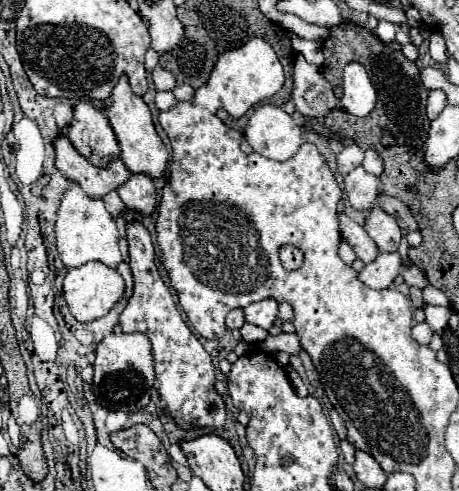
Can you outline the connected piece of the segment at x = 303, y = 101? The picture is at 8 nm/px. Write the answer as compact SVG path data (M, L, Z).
M298 54L294 62L292 100L296 110L308 118L324 118L330 110L340 106L332 84L324 78L320 68L308 64L302 54Z

